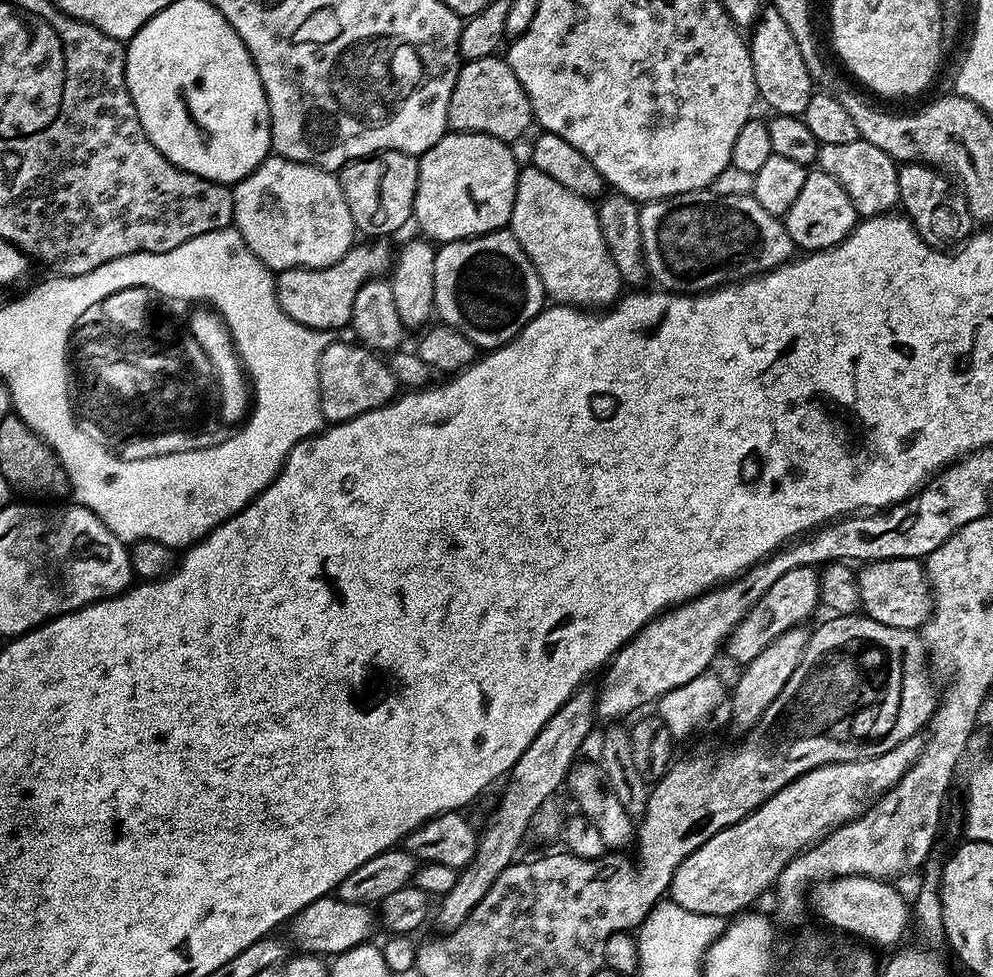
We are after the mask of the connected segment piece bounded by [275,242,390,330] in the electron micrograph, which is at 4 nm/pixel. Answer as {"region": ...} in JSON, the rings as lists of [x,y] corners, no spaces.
{"region":[[[357,243],[338,262],[328,268],[285,268],[275,277],[276,297],[282,310],[294,322],[307,328],[337,330],[352,319],[354,294],[362,290],[368,280],[375,280],[390,268],[390,248],[387,243]]]}

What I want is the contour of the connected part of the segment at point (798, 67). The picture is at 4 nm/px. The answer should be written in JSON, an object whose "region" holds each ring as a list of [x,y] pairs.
{"region":[[[770,6],[761,8],[755,24],[750,29],[750,47],[754,62],[754,82],[756,94],[773,109],[773,113],[786,116],[803,117],[806,102],[810,102],[814,91],[813,73],[808,71],[802,58],[802,50],[798,50],[798,42],[794,42],[794,34],[786,26],[782,14]]]}

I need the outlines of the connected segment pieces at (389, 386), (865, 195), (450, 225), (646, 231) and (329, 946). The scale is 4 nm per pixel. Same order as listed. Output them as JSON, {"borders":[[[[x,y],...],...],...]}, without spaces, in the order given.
{"borders":[[[[337,339],[330,346],[326,346],[326,350],[322,350],[322,358],[318,362],[318,390],[320,391],[320,409],[322,410],[325,421],[331,422],[332,424],[340,424],[344,420],[354,418],[358,414],[366,414],[370,410],[380,408],[384,404],[390,403],[398,392],[398,381],[396,381],[394,374],[388,369],[387,363],[385,363],[385,361],[381,359],[379,355],[377,355],[377,353],[373,352],[372,349],[364,347],[364,345],[359,342],[351,343],[352,344],[347,344],[346,341]]],[[[858,139],[845,142],[843,146],[819,145],[818,168],[830,174],[840,183],[842,190],[846,190],[850,202],[854,202],[857,217],[883,216],[891,213],[900,203],[897,161],[892,160],[886,150],[870,146],[870,142]]],[[[449,130],[444,133],[442,139],[434,142],[430,150],[426,150],[418,157],[418,186],[416,187],[416,197],[414,198],[415,223],[420,223],[420,228],[425,237],[432,242],[447,242],[449,240],[468,240],[472,236],[484,236],[487,232],[501,231],[511,221],[512,211],[514,210],[514,194],[516,193],[516,173],[518,163],[516,156],[511,152],[509,145],[501,140],[499,135],[489,134],[487,132],[469,132],[467,130]]],[[[708,190],[668,196],[665,200],[649,200],[640,208],[642,250],[649,277],[657,280],[666,292],[695,294],[722,288],[769,272],[779,264],[787,264],[794,256],[794,245],[781,217],[762,210],[754,197],[718,196]]],[[[329,894],[310,902],[297,916],[293,916],[286,925],[286,931],[292,935],[299,951],[304,954],[315,954],[321,958],[341,956],[359,944],[367,944],[378,929],[378,916],[367,904],[351,904]]]]}

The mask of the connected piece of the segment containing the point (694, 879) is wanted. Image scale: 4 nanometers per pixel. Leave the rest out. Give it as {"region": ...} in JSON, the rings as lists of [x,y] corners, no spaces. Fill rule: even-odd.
{"region":[[[917,734],[906,738],[894,750],[886,750],[886,754],[874,758],[827,764],[802,774],[790,786],[762,802],[745,820],[718,830],[714,838],[702,842],[674,870],[667,895],[678,906],[694,910],[694,914],[732,918],[751,909],[755,905],[752,903],[775,885],[782,870],[799,852],[811,848],[835,828],[858,819],[873,801],[900,781],[922,754],[926,743],[922,737]]]}

